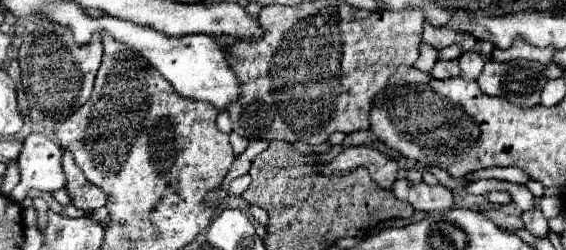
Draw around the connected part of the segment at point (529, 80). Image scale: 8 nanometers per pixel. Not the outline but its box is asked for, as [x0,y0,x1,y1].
[478,60,546,106]

